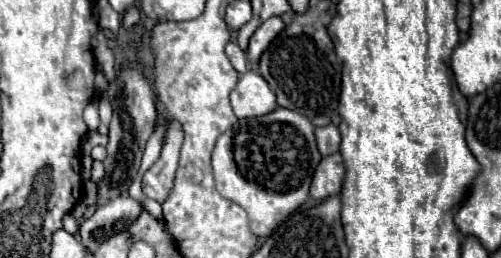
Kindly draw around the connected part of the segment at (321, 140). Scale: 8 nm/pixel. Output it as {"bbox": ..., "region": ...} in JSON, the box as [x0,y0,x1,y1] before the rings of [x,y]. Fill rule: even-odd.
{"bbox":[316,125,340,153],"region":[[[326,125],[326,127],[316,127],[316,143],[320,153],[336,153],[340,149],[340,131],[336,125]]]}

